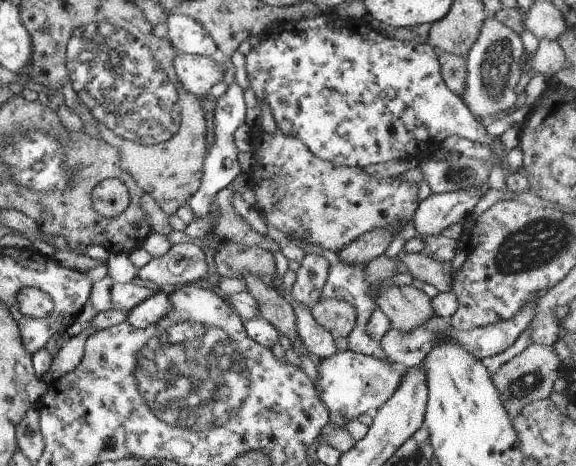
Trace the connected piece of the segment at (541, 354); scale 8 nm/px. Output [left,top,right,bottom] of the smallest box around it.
[490,343,560,419]

